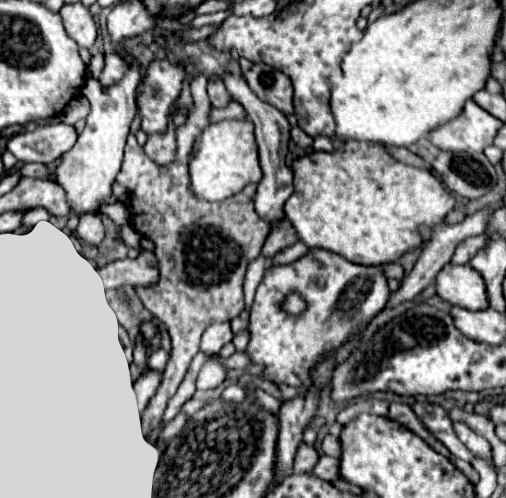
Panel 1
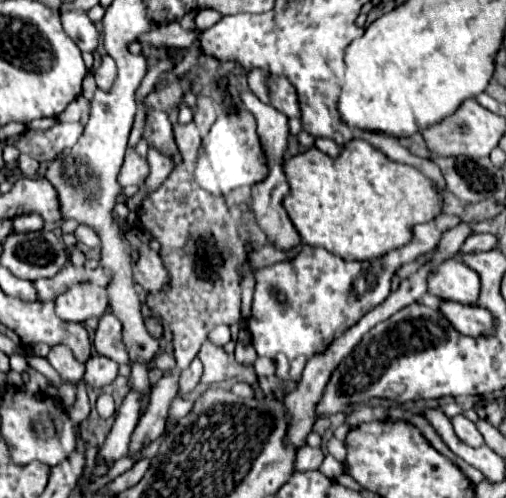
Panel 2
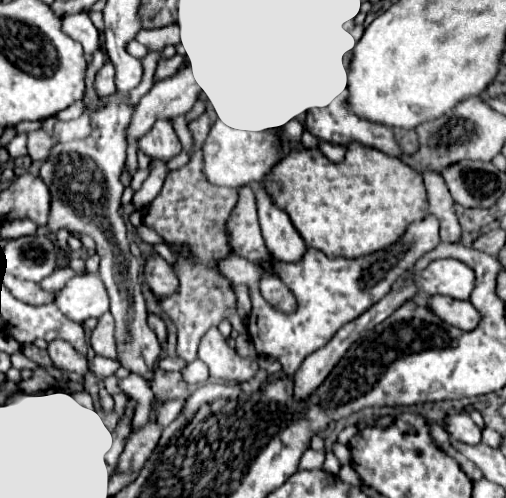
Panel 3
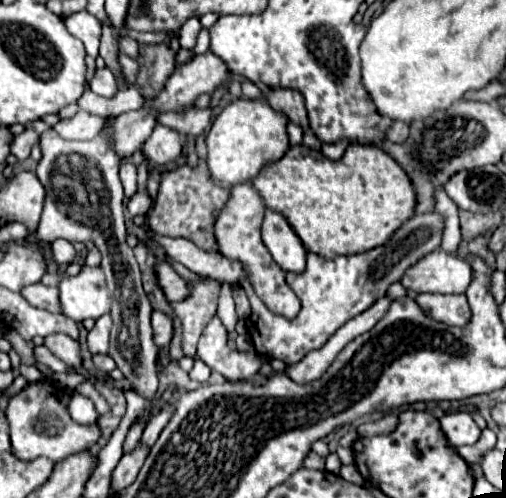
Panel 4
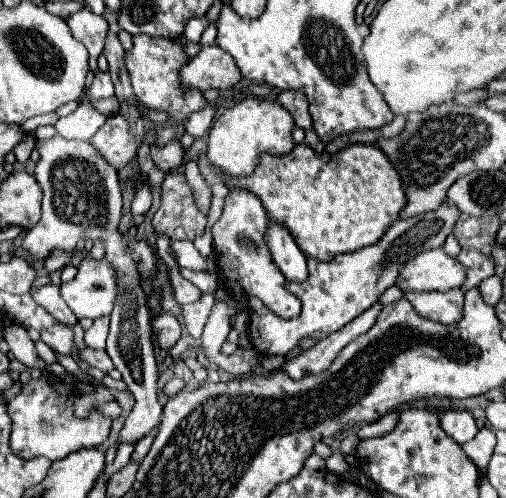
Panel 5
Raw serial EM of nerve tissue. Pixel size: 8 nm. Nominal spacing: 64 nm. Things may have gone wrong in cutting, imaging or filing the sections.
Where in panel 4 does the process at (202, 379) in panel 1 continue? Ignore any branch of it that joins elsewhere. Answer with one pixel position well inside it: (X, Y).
(213, 349)

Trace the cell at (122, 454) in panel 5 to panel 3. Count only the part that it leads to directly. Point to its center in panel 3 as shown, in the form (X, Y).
(135, 386)

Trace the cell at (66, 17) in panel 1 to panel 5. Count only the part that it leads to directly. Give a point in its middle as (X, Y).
(91, 30)

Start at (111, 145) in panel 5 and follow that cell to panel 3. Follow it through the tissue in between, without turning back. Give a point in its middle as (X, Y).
(175, 96)

